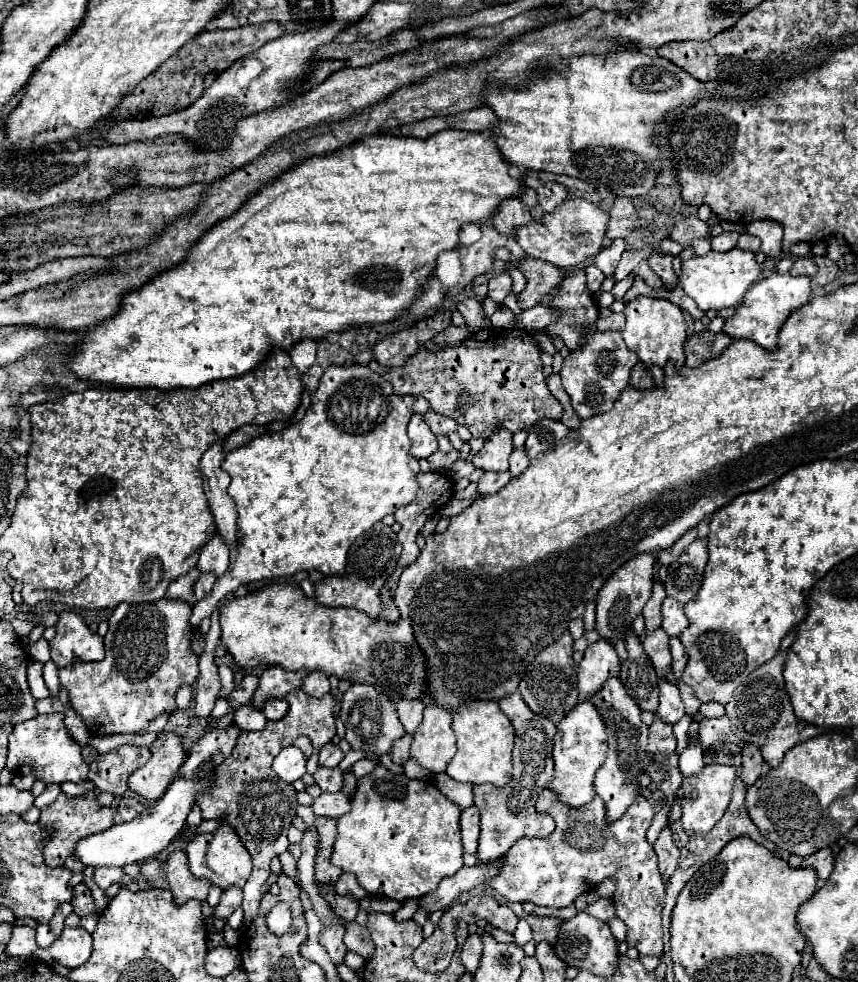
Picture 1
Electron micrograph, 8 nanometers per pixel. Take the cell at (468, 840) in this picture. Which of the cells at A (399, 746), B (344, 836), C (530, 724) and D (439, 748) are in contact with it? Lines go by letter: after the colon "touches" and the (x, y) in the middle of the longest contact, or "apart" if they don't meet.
A: apart
B: touches (460, 832)
C: touches (480, 827)
D: apart

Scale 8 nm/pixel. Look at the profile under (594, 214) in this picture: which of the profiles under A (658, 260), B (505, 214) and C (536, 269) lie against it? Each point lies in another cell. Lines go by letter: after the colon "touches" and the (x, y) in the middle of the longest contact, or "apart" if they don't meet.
A: apart
B: touches (521, 225)
C: touches (545, 261)

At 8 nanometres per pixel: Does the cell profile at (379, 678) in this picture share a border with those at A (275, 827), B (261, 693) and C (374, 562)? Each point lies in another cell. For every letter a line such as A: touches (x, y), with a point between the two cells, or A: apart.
A: apart
B: touches (287, 670)
C: touches (345, 606)

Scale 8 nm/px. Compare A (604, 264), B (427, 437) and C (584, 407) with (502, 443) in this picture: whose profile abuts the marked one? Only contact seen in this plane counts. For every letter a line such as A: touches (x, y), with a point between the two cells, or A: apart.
A: apart
B: apart
C: apart

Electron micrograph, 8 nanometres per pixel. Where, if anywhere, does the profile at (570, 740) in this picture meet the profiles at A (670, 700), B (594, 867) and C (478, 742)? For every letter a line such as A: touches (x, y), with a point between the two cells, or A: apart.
A: apart
B: touches (568, 804)
C: apart

